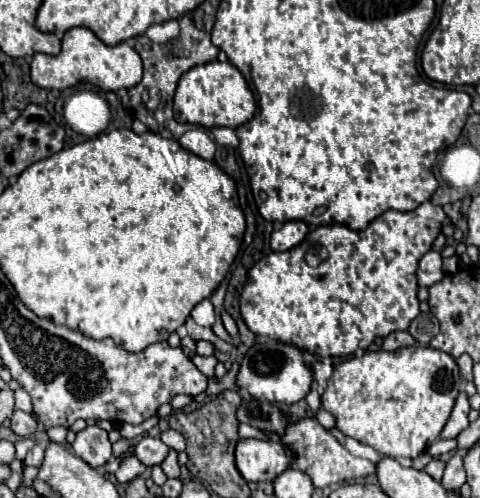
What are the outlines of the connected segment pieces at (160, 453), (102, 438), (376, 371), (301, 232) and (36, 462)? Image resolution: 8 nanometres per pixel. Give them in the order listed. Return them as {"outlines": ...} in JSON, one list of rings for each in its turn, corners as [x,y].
{"outlines":[[[[144,436],[136,448],[134,448],[134,454],[136,458],[144,464],[144,466],[156,466],[156,464],[162,464],[164,458],[168,456],[170,448],[160,440],[160,438],[152,438],[152,436]]],[[[86,426],[76,432],[76,440],[72,444],[76,456],[88,462],[92,468],[102,468],[112,456],[112,446],[108,440],[108,432],[100,426]]],[[[408,346],[396,352],[366,352],[362,358],[350,358],[334,366],[326,392],[322,394],[322,408],[336,418],[336,428],[344,436],[372,446],[374,450],[390,458],[418,458],[426,450],[426,446],[440,436],[452,412],[452,404],[460,392],[460,368],[450,354],[426,346]]],[[[292,220],[292,222],[286,222],[282,228],[272,232],[270,246],[272,246],[272,250],[284,252],[284,250],[300,244],[306,238],[306,234],[308,234],[308,224],[302,220]]],[[[36,444],[32,450],[28,450],[24,464],[38,468],[42,464],[42,460],[44,460],[44,446],[42,444]]]]}

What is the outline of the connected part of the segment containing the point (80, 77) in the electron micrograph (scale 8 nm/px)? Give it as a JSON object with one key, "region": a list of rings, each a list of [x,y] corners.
{"region":[[[72,28],[62,38],[62,50],[56,56],[34,54],[30,64],[32,82],[40,88],[56,88],[66,90],[76,86],[78,82],[90,82],[100,90],[118,92],[120,88],[132,88],[142,80],[142,58],[140,54],[128,46],[126,42],[116,46],[106,46],[96,34],[88,28]]]}

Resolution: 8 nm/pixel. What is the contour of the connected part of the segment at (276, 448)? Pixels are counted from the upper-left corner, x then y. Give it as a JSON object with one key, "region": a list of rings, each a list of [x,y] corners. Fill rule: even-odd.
{"region":[[[238,440],[236,468],[246,482],[272,482],[294,462],[288,446],[274,440]]]}

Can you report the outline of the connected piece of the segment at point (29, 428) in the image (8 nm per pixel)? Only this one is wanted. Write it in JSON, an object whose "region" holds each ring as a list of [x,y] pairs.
{"region":[[[14,410],[14,416],[10,418],[12,420],[12,430],[16,436],[22,436],[22,438],[28,438],[34,434],[36,430],[36,418],[32,414],[26,414],[22,410]]]}

